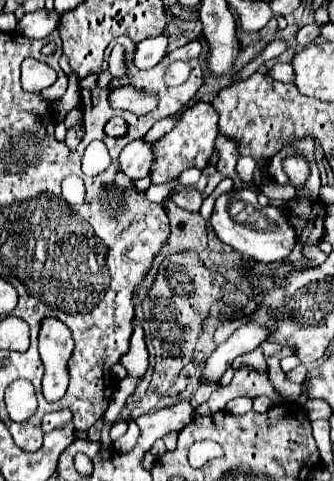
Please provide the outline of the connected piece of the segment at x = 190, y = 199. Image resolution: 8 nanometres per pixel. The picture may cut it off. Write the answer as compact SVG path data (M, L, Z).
M179 188L173 196L173 202L185 210L199 210L203 204L201 192L197 188Z

